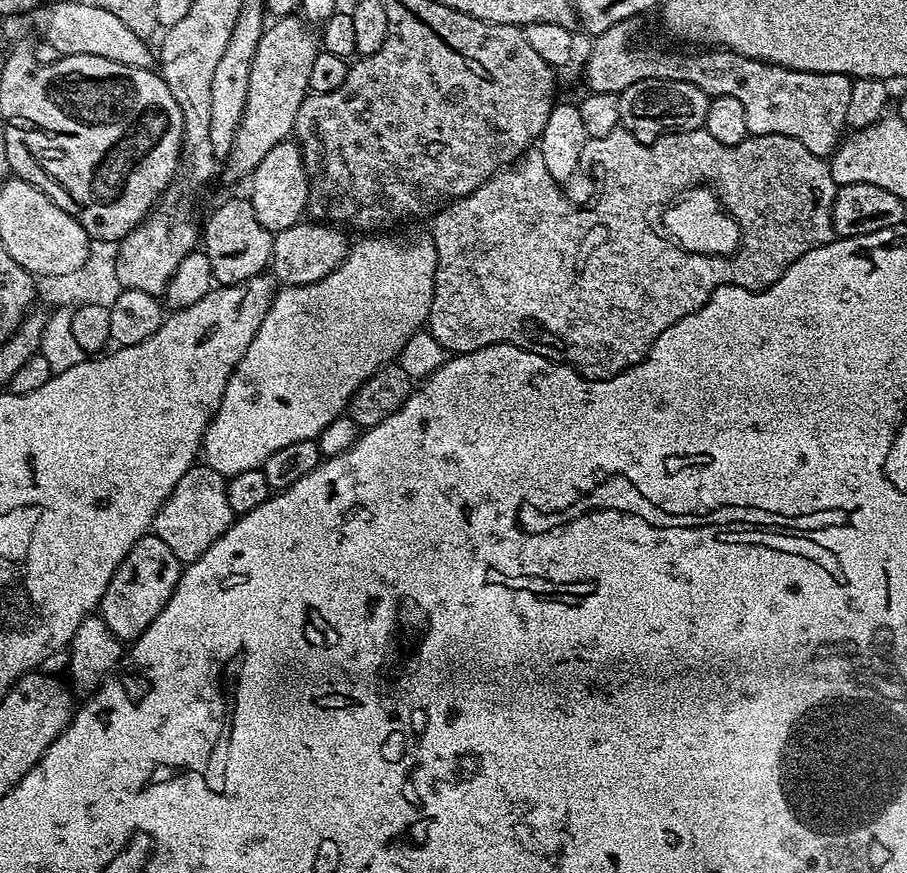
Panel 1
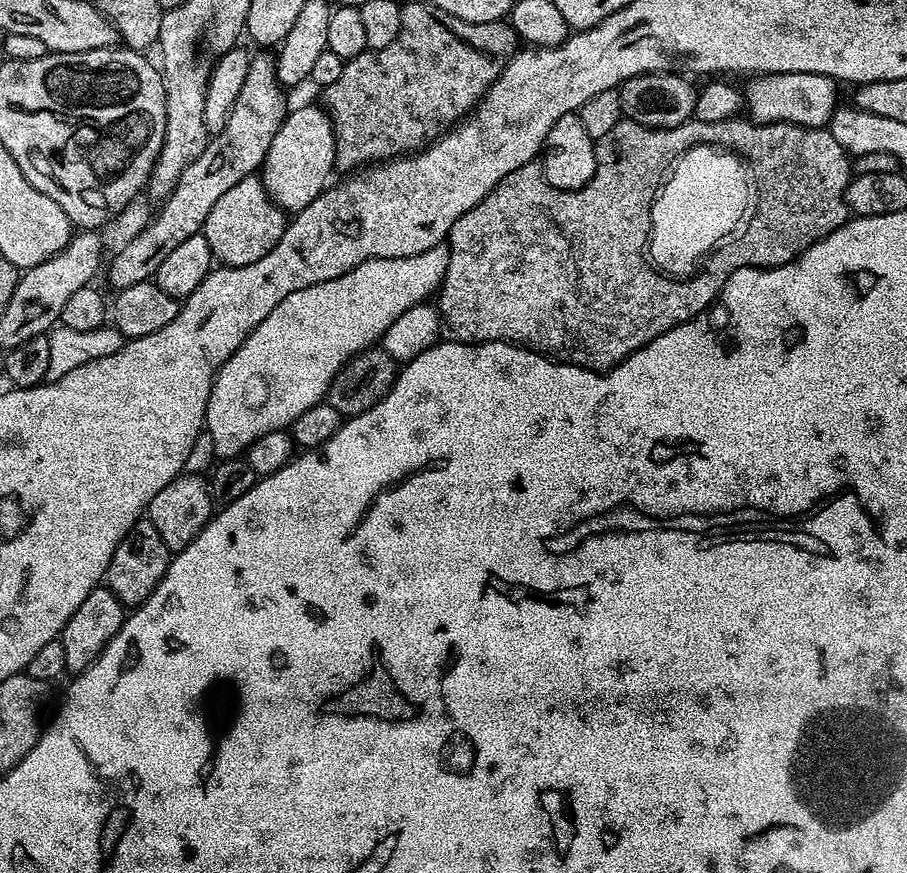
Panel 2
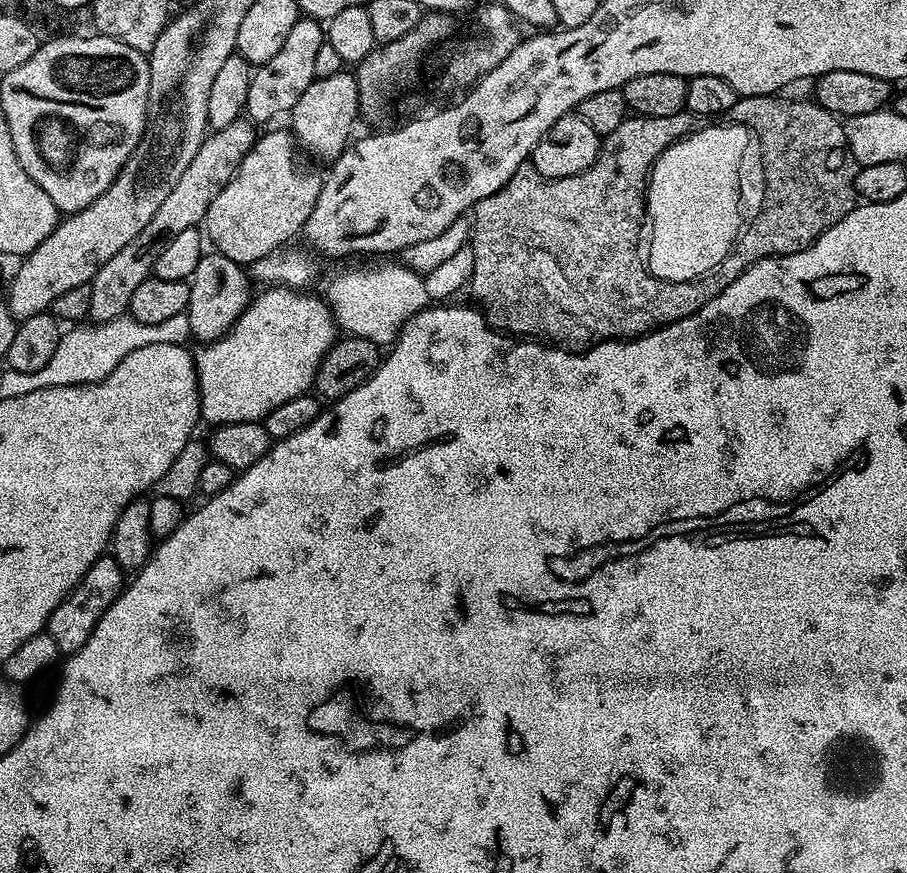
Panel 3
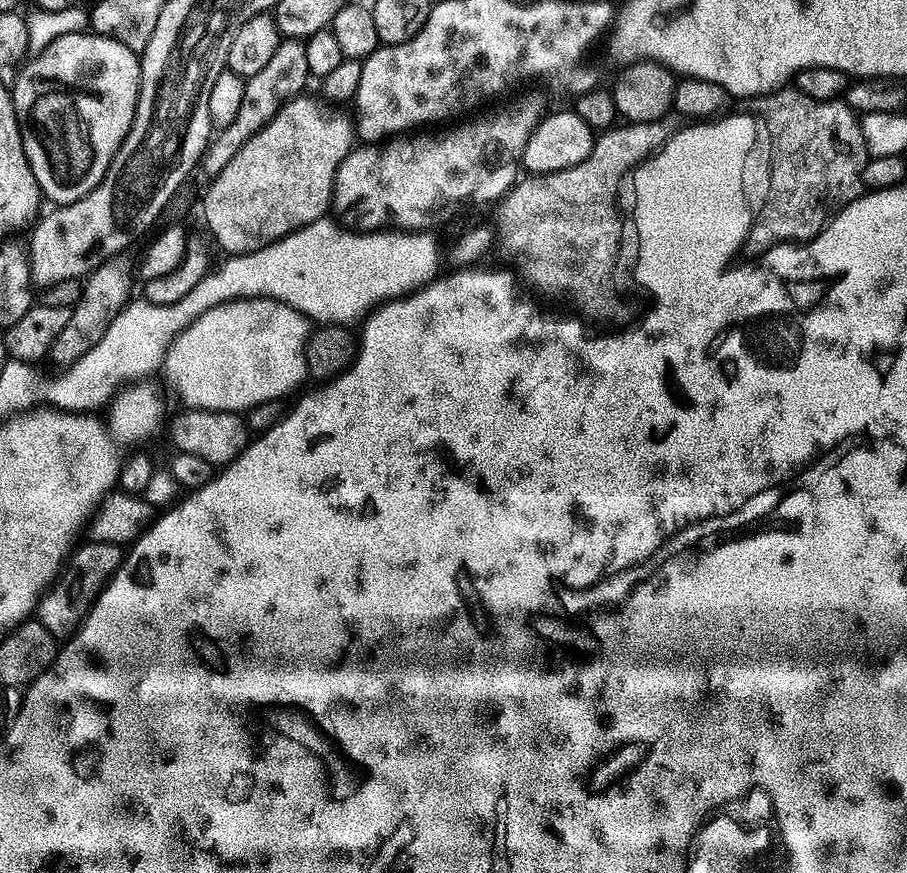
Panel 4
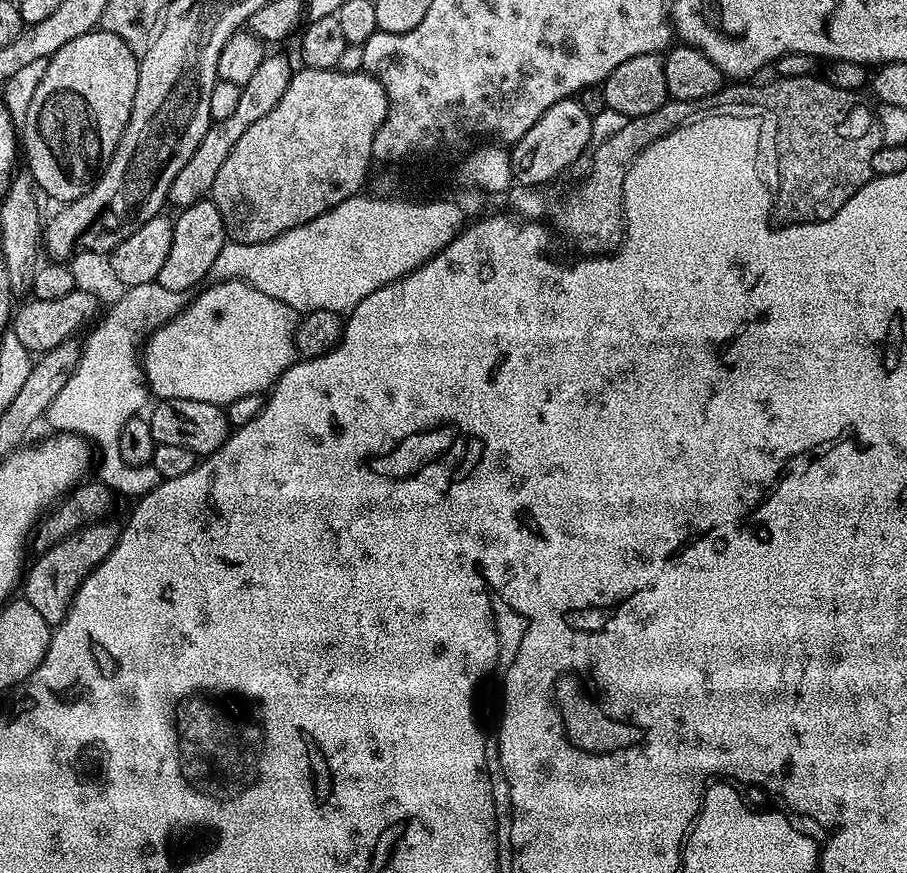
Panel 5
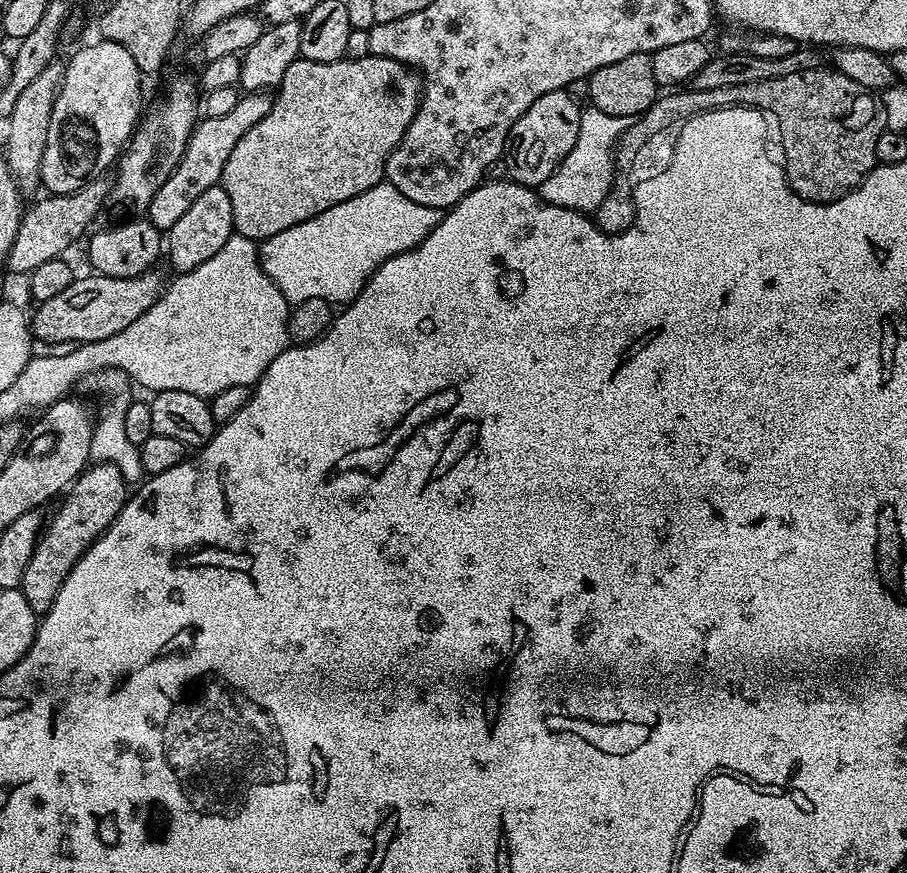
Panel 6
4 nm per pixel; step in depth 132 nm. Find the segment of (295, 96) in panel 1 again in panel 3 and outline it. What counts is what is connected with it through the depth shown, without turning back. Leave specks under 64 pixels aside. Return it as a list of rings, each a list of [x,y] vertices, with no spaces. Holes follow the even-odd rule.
[[[247,118],[230,122],[230,126],[217,128],[211,134],[205,135],[198,154],[194,154],[190,166],[186,166],[174,190],[166,194],[166,202],[158,206],[158,214],[154,214],[154,218],[146,222],[146,230],[142,230],[142,234],[138,234],[134,242],[122,246],[122,250],[118,250],[118,254],[114,254],[110,262],[103,264],[92,279],[90,310],[87,314],[89,321],[105,324],[128,312],[130,298],[134,298],[134,290],[138,290],[140,283],[152,276],[152,267],[164,242],[174,234],[182,234],[182,230],[197,227],[203,221],[210,210],[210,202],[214,202],[226,182],[230,182],[242,158],[246,158],[246,154],[254,146],[257,135],[257,129]]]

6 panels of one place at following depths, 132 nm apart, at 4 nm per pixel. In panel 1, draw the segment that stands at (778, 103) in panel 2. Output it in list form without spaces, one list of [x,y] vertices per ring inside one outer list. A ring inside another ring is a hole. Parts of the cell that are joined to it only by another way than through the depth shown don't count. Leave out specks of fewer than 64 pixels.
[[[633,21],[610,26],[601,36],[591,42],[588,61],[584,64],[584,80],[594,92],[615,92],[619,94],[626,86],[634,86],[634,82],[647,80],[677,80],[690,82],[698,86],[710,98],[725,96],[738,98],[746,110],[746,126],[754,136],[766,134],[782,134],[786,138],[798,138],[810,154],[831,157],[841,143],[846,132],[846,110],[850,106],[850,90],[853,77],[846,74],[826,74],[825,72],[799,72],[793,68],[783,68],[777,64],[768,64],[765,60],[755,60],[743,56],[730,48],[713,47],[711,50],[692,50],[696,52],[675,52],[672,48],[659,48],[656,44],[643,44],[632,37]]]

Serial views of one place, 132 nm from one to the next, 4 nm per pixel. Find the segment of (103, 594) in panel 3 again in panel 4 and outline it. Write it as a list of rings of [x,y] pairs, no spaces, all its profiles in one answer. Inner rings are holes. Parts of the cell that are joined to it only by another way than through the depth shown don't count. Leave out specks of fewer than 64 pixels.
[[[96,540],[84,543],[69,555],[66,567],[56,577],[52,587],[41,596],[34,613],[35,619],[60,642],[79,632],[80,625],[88,616],[93,602],[99,598],[102,589],[119,570],[120,563],[126,555],[125,549],[118,544],[107,544]]]

